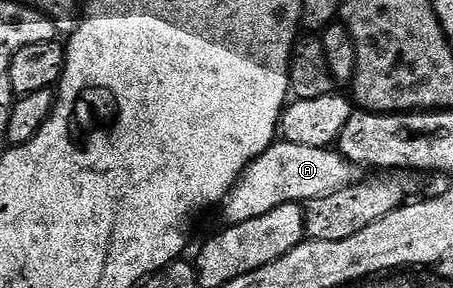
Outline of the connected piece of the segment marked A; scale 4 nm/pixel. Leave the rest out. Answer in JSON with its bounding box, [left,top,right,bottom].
[224,140,359,226]

